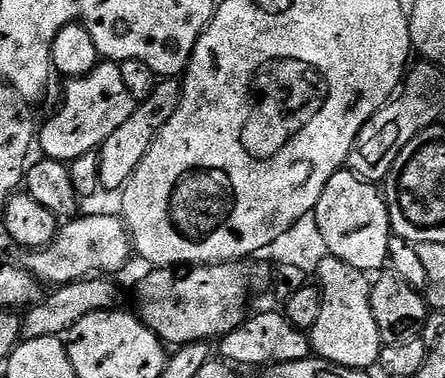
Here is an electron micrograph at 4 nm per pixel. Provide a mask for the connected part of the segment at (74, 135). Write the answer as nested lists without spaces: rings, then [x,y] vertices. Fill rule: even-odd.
[[[100,62],[92,72],[69,79],[64,85],[64,101],[60,109],[39,129],[38,148],[44,151],[47,159],[70,162],[103,146],[106,138],[110,138],[110,134],[136,112],[138,102],[126,91],[122,70],[116,62]]]

